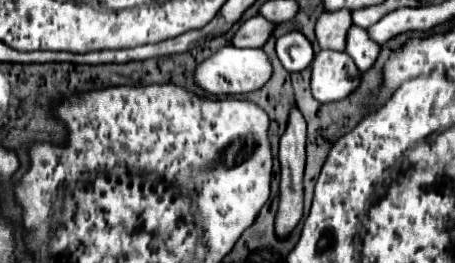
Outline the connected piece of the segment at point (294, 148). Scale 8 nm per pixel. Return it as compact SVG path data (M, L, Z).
M297 108L291 110L289 116L289 126L285 134L281 136L279 144L279 162L281 162L281 190L279 190L279 210L275 216L275 234L279 238L287 238L291 230L299 224L303 216L303 170L305 170L305 142L307 142L307 132L305 132L305 120Z

